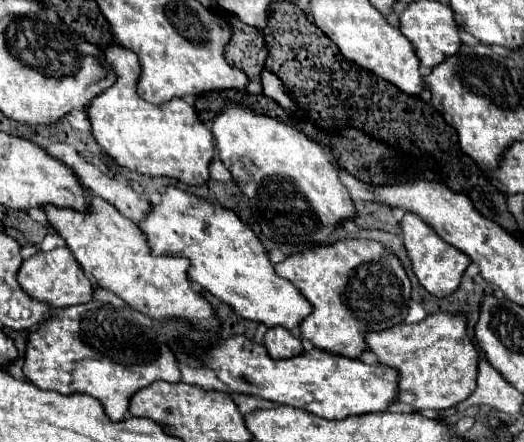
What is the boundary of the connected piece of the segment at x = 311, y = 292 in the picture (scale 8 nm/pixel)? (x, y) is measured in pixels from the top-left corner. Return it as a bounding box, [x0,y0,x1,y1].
[273,239,411,359]

